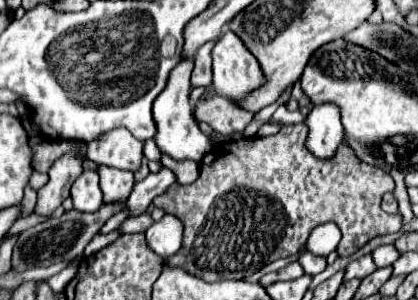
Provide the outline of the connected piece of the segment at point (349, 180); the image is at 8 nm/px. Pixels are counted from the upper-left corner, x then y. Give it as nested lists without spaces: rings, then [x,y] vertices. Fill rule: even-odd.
[[[299,123],[299,125],[287,125],[281,129],[281,133],[273,135],[273,137],[251,137],[251,139],[239,139],[239,141],[223,141],[223,143],[217,143],[209,155],[203,157],[201,165],[199,165],[199,179],[191,185],[179,185],[179,183],[173,183],[173,187],[169,187],[169,191],[165,191],[165,195],[159,195],[155,199],[155,203],[169,215],[177,215],[181,219],[181,223],[185,225],[183,229],[183,247],[177,255],[173,255],[171,259],[167,259],[169,265],[175,265],[175,267],[185,267],[189,273],[193,275],[199,275],[201,279],[205,281],[223,281],[223,279],[243,279],[243,277],[249,277],[253,275],[257,269],[261,269],[263,265],[267,263],[273,263],[277,259],[283,259],[283,257],[289,257],[289,255],[297,255],[299,249],[305,245],[309,233],[313,227],[321,225],[321,223],[327,223],[327,221],[333,221],[337,223],[337,227],[341,229],[343,233],[343,239],[339,243],[339,255],[343,257],[349,257],[353,255],[357,249],[361,249],[365,243],[369,243],[373,237],[379,237],[379,235],[387,235],[387,233],[397,233],[401,229],[401,215],[389,215],[381,209],[381,197],[387,193],[387,191],[393,191],[395,189],[395,183],[393,179],[381,171],[379,167],[371,167],[363,161],[359,161],[353,151],[347,147],[347,143],[343,141],[337,149],[337,155],[331,159],[331,161],[319,161],[319,159],[313,159],[313,155],[305,149],[305,139],[307,139],[307,127],[305,123]]]

